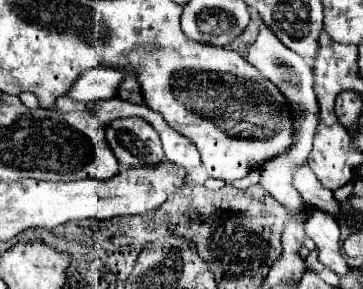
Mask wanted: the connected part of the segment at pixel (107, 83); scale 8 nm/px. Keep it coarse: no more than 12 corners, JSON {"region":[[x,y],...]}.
{"region":[[96,67],[78,77],[68,97],[106,101],[118,97],[126,73]]}

